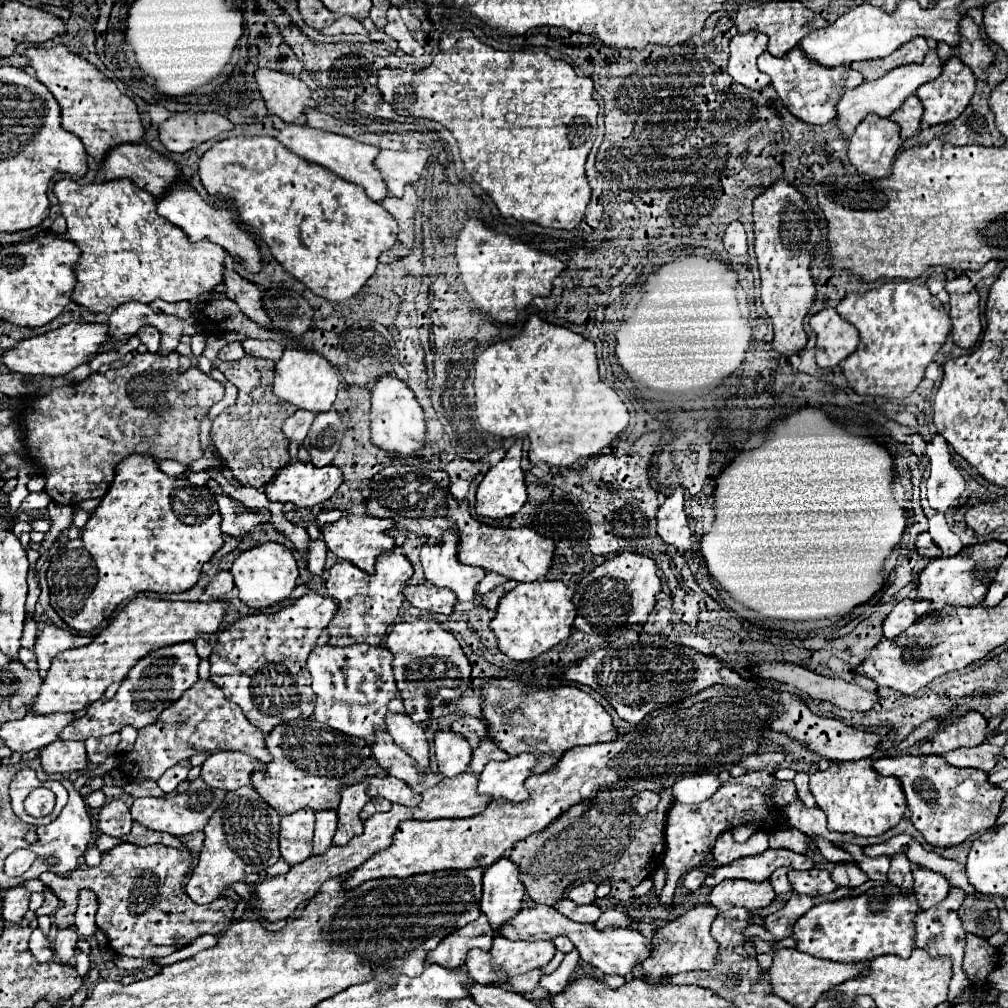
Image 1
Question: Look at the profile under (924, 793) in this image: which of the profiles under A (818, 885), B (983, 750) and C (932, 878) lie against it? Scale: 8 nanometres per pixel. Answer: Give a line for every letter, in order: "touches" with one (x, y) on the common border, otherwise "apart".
A: apart
B: touches (964, 767)
C: apart

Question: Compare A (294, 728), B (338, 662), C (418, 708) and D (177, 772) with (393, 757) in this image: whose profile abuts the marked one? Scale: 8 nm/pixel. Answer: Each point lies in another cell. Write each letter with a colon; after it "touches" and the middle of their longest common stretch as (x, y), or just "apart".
A: touches (377, 762)
B: touches (374, 732)
C: apart
D: apart

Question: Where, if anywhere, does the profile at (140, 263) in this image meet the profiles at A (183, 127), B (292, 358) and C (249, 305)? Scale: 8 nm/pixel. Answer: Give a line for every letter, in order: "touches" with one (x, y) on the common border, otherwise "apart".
A: apart
B: apart
C: touches (223, 277)

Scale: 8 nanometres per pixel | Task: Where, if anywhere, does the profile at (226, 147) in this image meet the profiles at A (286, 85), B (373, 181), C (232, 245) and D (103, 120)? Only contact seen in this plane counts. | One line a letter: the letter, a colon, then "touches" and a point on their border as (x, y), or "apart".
A: apart
B: touches (327, 169)
C: touches (233, 209)
D: apart

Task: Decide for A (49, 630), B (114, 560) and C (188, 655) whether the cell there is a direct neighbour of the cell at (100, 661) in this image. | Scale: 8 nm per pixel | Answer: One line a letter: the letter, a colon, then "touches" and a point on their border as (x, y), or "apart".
A: touches (63, 651)
B: touches (119, 608)
C: touches (152, 651)

